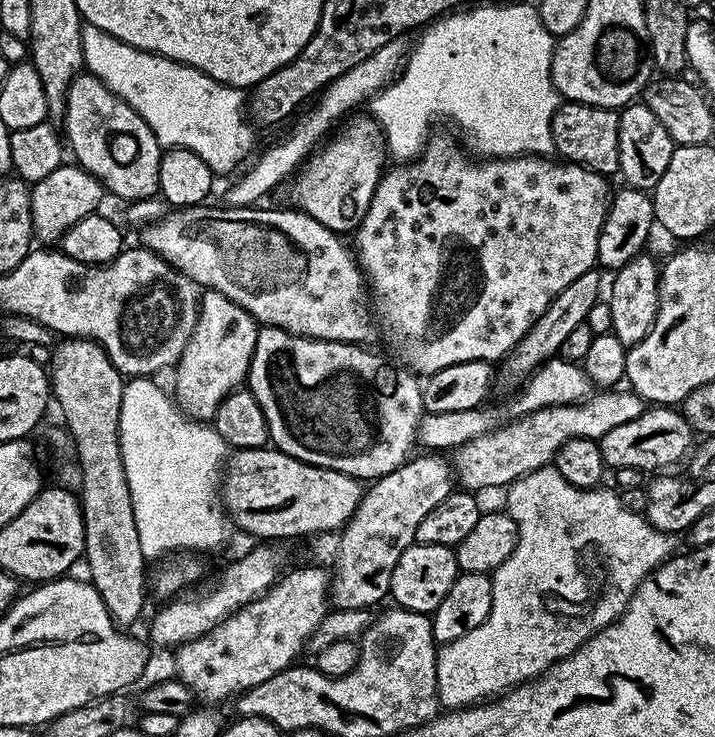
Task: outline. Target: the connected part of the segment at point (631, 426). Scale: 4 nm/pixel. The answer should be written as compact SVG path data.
M648 406L638 418L633 418L622 426L615 426L598 443L609 469L630 466L646 474L656 474L661 470L671 469L668 468L671 464L679 465L693 451L694 433L686 418L675 407Z

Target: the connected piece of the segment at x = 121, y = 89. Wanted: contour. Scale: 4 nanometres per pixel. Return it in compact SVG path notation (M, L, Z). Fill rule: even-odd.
M89 23L81 27L80 37L84 51L84 68L91 75L97 76L108 89L118 94L147 122L161 149L190 150L198 154L198 158L202 158L202 162L206 162L206 166L210 166L214 174L232 172L247 158L248 151L252 148L253 125L246 119L246 96L241 89L234 88L231 84L220 84L205 72L179 64L165 56L155 56L153 52L138 50Z

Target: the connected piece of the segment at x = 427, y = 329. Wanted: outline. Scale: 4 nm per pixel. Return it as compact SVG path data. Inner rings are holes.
M433 135L425 143L424 150L417 159L401 163L396 166L400 168L392 168L389 172L387 169L381 175L378 186L374 190L374 198L368 206L368 212L365 213L364 220L354 233L357 244L355 247L358 249L358 263L370 281L371 291L373 288L377 292L376 304L380 307L384 328L388 331L389 338L396 343L397 354L405 360L401 361L416 374L421 374L420 372L431 374L446 366L454 366L458 362L467 360L496 362L507 357L508 353L516 347L517 342L528 333L532 323L547 310L552 299L562 290L566 290L566 286L570 286L574 278L582 278L582 274L593 271L597 267L598 234L604 225L604 215L608 212L610 200L610 191L608 192L607 186L604 185L605 177L599 172L592 171L591 168L585 168L583 164L567 162L554 164L548 160L550 158L537 158L532 154L515 158L484 158L477 162L465 155L459 147L456 149L446 137L435 136ZM448 244L468 244L470 251L480 255L476 260L477 265L472 264L468 268L468 305L464 308L464 328L456 324L456 292L454 289L438 289L436 300L432 300L430 293L424 292L424 283L427 282L428 276L450 276L454 282L459 280L460 276L456 273L455 266L452 265L452 248Z

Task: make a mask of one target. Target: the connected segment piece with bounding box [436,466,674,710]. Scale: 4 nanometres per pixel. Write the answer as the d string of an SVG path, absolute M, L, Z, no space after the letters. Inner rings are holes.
M554 466L542 467L527 473L519 480L513 481L506 488L508 493L508 505L506 511L516 523L516 529L520 537L506 562L498 566L492 577L492 601L490 602L490 614L482 626L474 626L470 634L462 634L449 644L439 645L436 653L436 696L445 709L455 710L458 708L471 708L489 698L503 696L505 692L516 688L519 684L524 684L528 680L535 680L542 675L546 669L554 667L559 660L564 660L567 656L572 656L589 638L596 636L606 626L615 624L622 613L628 611L628 604L632 596L638 590L638 586L647 576L652 575L665 560L673 555L674 549L670 541L669 533L660 532L643 515L628 510L622 504L619 497L613 492L607 492L604 486L594 488L579 488L570 486L562 474Z

